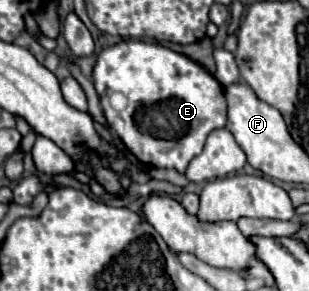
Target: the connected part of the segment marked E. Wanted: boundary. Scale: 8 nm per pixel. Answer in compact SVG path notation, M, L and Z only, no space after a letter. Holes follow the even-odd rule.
M128 40L104 48L96 60L92 82L114 134L150 168L172 168L186 174L186 166L202 152L208 134L226 126L224 88L214 74L158 42ZM114 94L122 96L118 108L110 102Z

